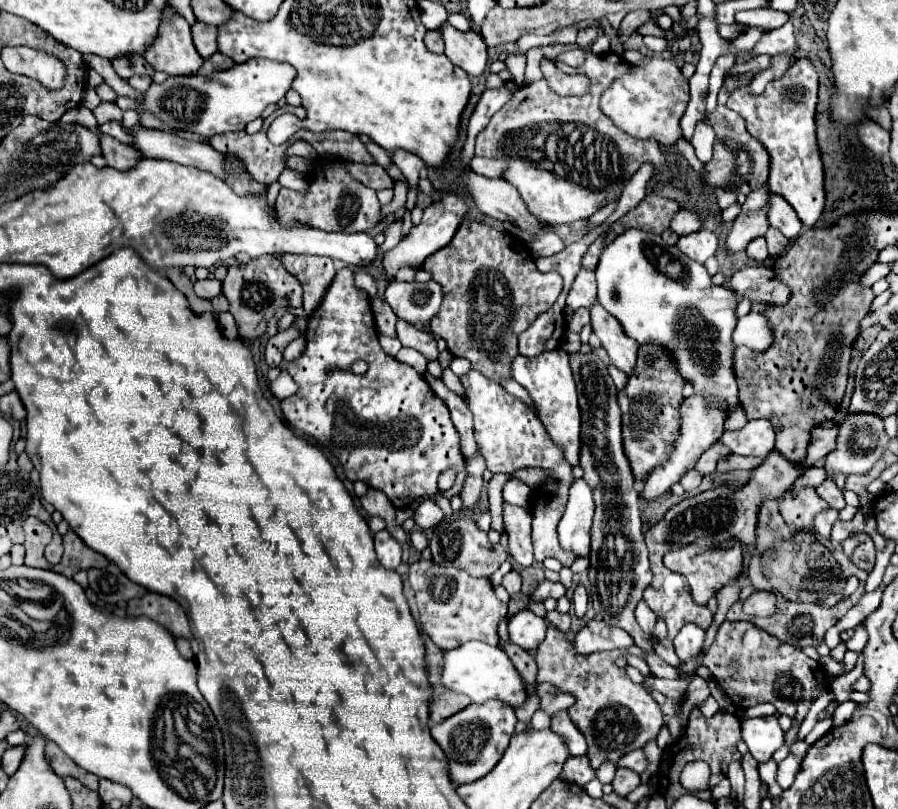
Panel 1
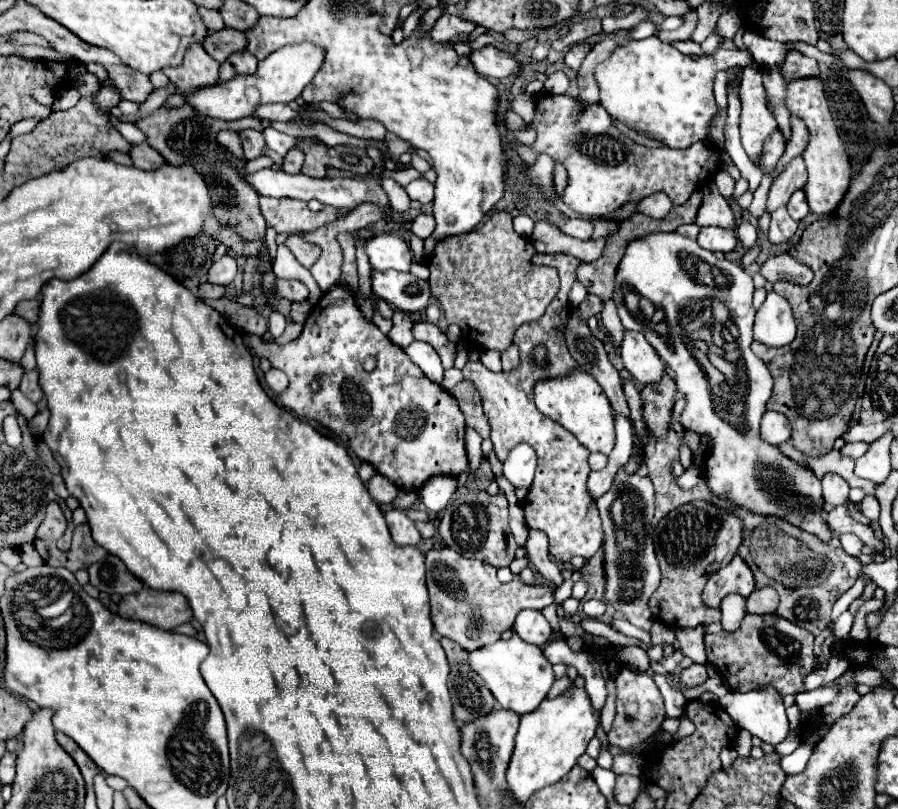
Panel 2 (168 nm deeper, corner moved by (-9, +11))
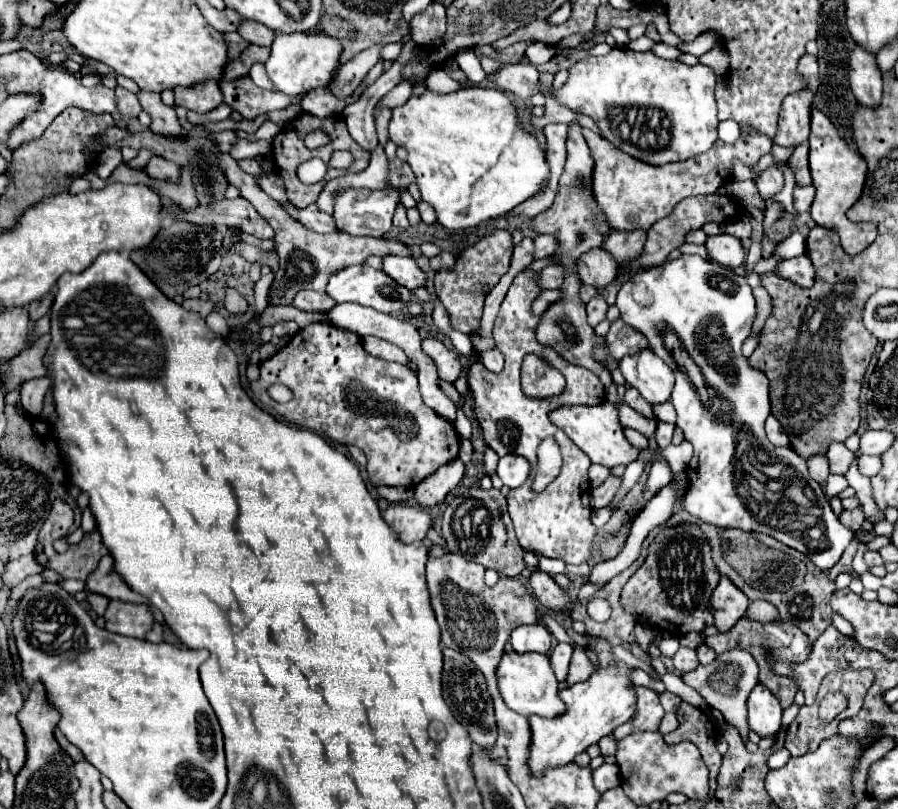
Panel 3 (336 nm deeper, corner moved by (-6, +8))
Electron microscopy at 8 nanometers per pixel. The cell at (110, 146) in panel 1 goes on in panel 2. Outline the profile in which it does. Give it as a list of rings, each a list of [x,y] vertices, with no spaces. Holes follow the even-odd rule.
[[[146,141],[140,143],[140,145],[132,145],[128,155],[132,159],[132,165],[138,167],[138,169],[144,169],[144,171],[158,169],[164,163],[164,159],[160,157],[160,153],[156,153],[156,149],[152,149]]]

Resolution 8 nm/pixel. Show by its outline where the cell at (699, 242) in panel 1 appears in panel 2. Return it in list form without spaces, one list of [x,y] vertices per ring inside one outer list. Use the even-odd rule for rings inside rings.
[[[702,227],[700,233],[698,233],[698,243],[704,247],[704,249],[710,249],[710,251],[722,251],[722,253],[728,253],[736,247],[738,239],[736,239],[736,233],[732,229],[720,229],[720,227]]]

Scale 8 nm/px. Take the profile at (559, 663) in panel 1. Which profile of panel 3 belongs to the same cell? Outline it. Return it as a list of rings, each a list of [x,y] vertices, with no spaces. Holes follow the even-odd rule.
[[[635,686],[635,694],[637,694],[637,712],[635,716],[621,724],[613,736],[615,738],[623,738],[627,734],[633,734],[633,732],[643,732],[643,730],[659,730],[659,724],[661,724],[661,718],[663,718],[663,706],[659,702],[659,696],[649,690],[649,688],[641,688],[641,686]]]

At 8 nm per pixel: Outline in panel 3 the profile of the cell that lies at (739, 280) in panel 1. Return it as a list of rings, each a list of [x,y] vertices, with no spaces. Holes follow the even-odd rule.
[[[801,254],[797,258],[789,258],[789,260],[783,260],[779,266],[777,266],[777,272],[781,278],[785,280],[791,280],[803,288],[809,288],[813,286],[815,282],[815,268],[813,264],[809,262],[809,256],[807,254]]]

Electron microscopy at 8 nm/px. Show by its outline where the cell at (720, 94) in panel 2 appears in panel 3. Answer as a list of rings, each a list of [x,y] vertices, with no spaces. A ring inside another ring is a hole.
[[[721,121],[718,128],[718,139],[735,143],[740,136],[740,128],[735,121]]]

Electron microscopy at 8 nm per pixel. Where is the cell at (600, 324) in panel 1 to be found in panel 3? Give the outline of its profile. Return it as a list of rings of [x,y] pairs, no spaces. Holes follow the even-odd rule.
[[[651,350],[623,358],[619,370],[625,382],[637,388],[643,400],[647,400],[649,404],[663,404],[671,400],[671,390],[675,384],[673,370]]]

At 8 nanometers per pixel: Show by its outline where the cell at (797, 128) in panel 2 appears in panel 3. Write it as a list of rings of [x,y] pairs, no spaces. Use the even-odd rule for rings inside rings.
[[[801,90],[789,94],[783,100],[779,114],[779,128],[773,136],[773,143],[782,147],[796,147],[809,138],[809,120],[811,120],[813,92]]]

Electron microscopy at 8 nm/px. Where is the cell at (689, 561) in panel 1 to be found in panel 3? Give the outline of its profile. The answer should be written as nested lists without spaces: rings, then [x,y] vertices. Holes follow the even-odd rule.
[[[721,578],[719,586],[711,596],[715,628],[719,632],[727,632],[729,628],[733,628],[733,624],[737,624],[737,620],[745,616],[747,606],[749,606],[749,598],[737,586],[733,586],[731,580]]]

